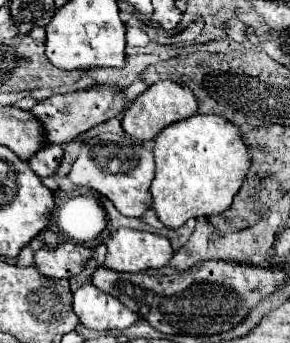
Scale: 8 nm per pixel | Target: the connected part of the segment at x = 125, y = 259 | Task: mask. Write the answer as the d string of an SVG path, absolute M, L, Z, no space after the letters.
M118 228L116 234L106 242L106 246L108 246L108 254L106 254L104 266L110 270L116 270L116 272L158 270L158 268L166 266L174 254L168 238L158 236L158 234L150 234L150 232L132 230L132 228Z

